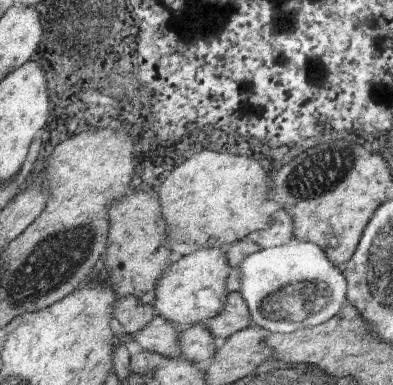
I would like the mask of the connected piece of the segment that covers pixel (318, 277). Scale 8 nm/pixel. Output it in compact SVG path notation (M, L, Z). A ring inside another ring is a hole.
M292 240L291 242L284 243L283 245L277 247L270 247L262 249L258 252L253 253L250 256L247 256L240 264L240 294L242 298L246 301L247 306L249 307L250 314L253 318L253 323L263 327L264 329L271 330L271 332L276 333L291 333L298 332L301 328L308 328L309 326L319 325L324 321L334 318L338 315L343 308L348 308L348 278L347 274L344 272L345 267L340 264L335 264L330 257L327 256L327 252L322 250L320 245L314 244L312 242L304 242Z

